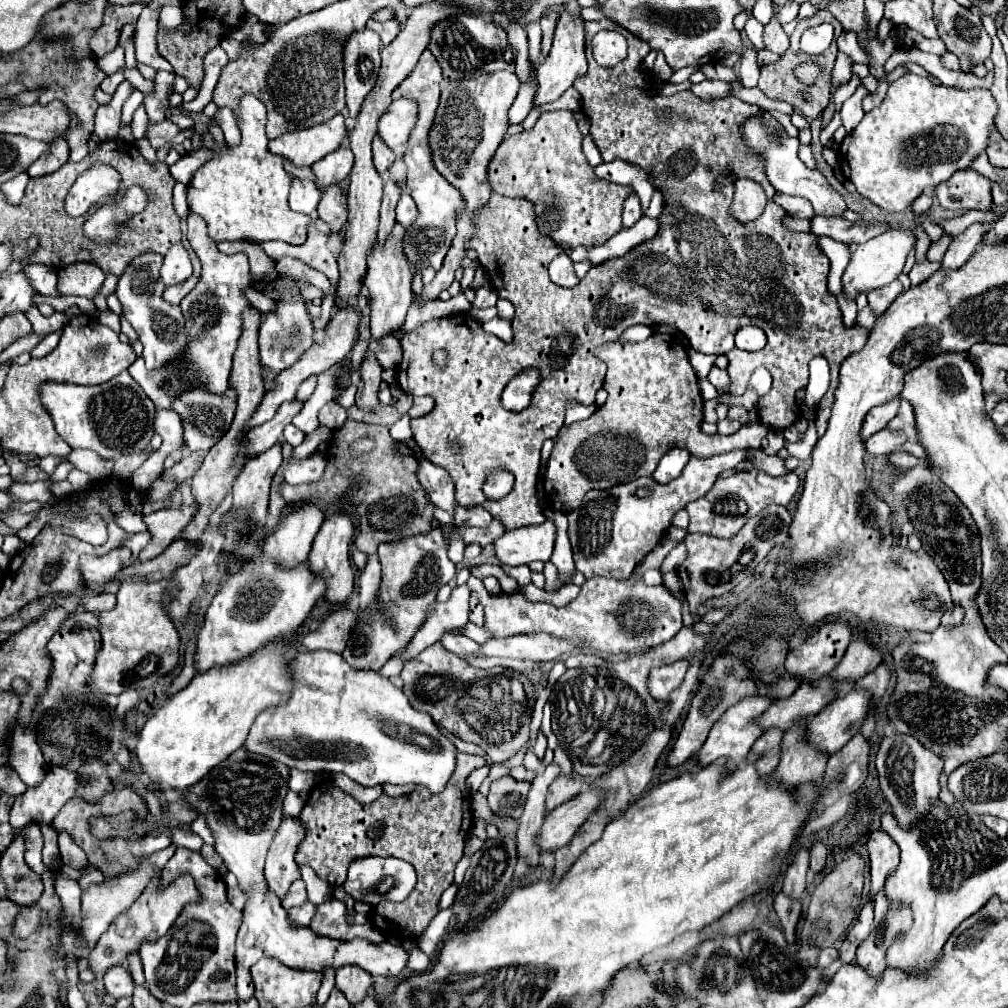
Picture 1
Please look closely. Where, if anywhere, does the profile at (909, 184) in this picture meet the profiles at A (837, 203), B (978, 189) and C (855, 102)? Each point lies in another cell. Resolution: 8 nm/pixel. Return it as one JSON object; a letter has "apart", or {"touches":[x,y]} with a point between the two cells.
{"A":"apart","B":{"touches":[950,176]},"C":{"touches":[858,123]}}

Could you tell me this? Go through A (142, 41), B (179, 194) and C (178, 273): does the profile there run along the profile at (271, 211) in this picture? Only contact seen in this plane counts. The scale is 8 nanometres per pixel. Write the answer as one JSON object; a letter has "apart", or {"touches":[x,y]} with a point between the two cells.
{"A":"apart","B":{"touches":[187,198]},"C":"apart"}

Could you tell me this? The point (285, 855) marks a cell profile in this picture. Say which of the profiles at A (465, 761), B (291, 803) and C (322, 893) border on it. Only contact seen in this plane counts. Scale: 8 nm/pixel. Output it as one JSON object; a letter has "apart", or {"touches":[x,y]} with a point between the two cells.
{"A":{"touches":[299,842]},"B":{"touches":[291,816]},"C":{"touches":[299,871]}}

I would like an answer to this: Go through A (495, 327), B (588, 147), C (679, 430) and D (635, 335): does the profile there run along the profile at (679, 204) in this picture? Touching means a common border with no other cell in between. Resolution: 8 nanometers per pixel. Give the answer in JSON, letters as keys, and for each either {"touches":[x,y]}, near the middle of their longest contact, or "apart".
{"A":{"touches":[497,336]},"B":{"touches":[597,147]},"C":{"touches":[601,346]},"D":{"touches":[634,325]}}

